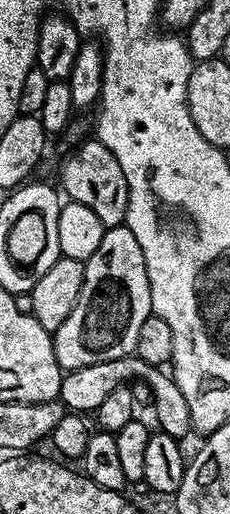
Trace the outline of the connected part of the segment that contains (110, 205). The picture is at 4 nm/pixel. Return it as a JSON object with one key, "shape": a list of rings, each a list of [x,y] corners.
{"shape":[[[89,138],[77,152],[69,154],[68,161],[60,168],[60,184],[59,187],[68,200],[90,206],[90,210],[94,210],[94,214],[102,218],[105,229],[118,228],[124,224],[128,213],[126,174],[122,174],[118,158],[114,158],[114,154],[106,150],[100,140]]]}

